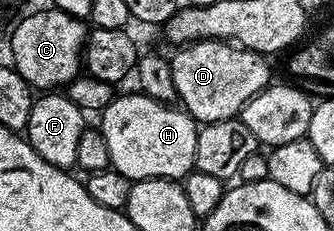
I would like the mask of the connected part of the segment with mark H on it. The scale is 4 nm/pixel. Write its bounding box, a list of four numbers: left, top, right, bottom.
[101,92,197,180]

